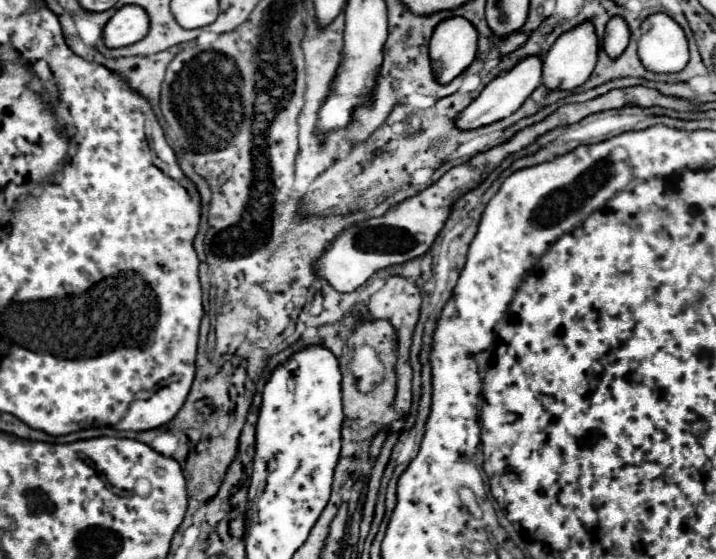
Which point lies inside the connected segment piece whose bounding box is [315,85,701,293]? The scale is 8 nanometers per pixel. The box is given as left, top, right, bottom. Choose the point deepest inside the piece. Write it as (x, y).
(407, 232)

